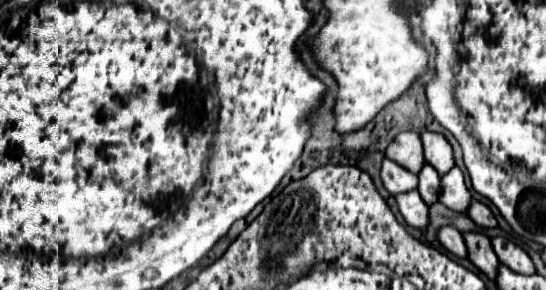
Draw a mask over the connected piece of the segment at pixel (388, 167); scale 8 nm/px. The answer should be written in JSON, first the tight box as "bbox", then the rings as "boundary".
{"bbox":[381,158,417,196],"boundary":[[[387,158],[383,160],[383,166],[381,166],[381,180],[383,180],[385,188],[387,188],[393,196],[417,188],[417,176],[411,174],[409,170],[401,168],[401,166],[395,164],[393,160],[387,160]]]}

